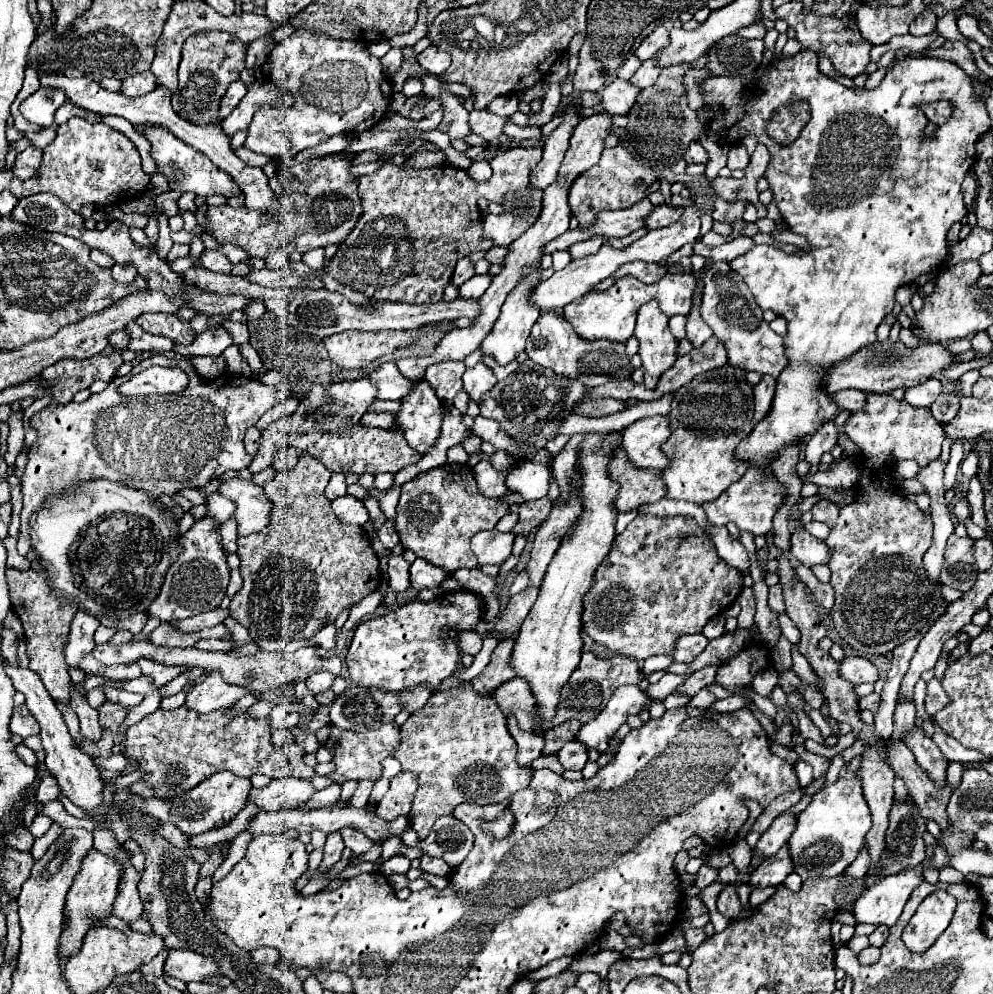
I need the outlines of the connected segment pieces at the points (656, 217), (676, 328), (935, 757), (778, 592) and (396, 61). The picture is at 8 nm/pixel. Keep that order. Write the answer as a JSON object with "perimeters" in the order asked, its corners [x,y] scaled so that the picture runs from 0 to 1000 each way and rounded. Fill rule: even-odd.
{"perimeters":[[[[664,207],[660,209],[652,219],[650,219],[650,229],[652,231],[662,231],[662,229],[670,229],[676,223],[684,221],[684,215],[688,213],[688,209],[674,209],[674,207]]],[[[678,318],[674,322],[674,330],[676,330],[676,334],[680,334],[680,340],[682,342],[690,340],[690,324],[692,324],[690,318]]],[[[921,732],[921,738],[913,738],[913,742],[909,742],[909,744],[917,753],[917,757],[921,759],[923,769],[942,787],[942,791],[952,793],[952,789],[954,789],[952,779],[954,779],[956,767],[950,761],[950,757],[944,753],[944,748],[938,742],[934,742],[927,732]]],[[[782,588],[782,590],[776,590],[776,592],[774,592],[772,608],[774,608],[774,612],[776,612],[780,618],[791,616],[791,606],[789,606],[789,592],[787,592],[787,588]]],[[[394,48],[384,59],[387,73],[394,77],[405,65],[406,54],[402,48]]]]}

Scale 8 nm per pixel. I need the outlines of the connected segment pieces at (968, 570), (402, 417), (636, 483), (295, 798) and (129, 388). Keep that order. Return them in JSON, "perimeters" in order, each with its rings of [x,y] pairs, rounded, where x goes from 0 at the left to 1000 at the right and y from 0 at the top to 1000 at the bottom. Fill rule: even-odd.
{"perimeters":[[[[962,537],[956,539],[952,551],[952,567],[948,573],[950,588],[964,592],[968,596],[974,596],[982,588],[984,573],[982,573],[980,547],[982,543],[976,539],[972,541],[964,541]]],[[[430,382],[416,386],[416,392],[404,402],[404,412],[398,416],[396,433],[406,433],[410,447],[428,457],[442,441],[449,411]]],[[[621,451],[619,459],[615,461],[613,475],[615,475],[615,481],[625,487],[625,493],[621,499],[623,515],[631,515],[646,507],[662,505],[672,497],[668,477],[662,473],[639,473],[631,465],[631,457],[627,457],[627,451]]],[[[289,781],[285,785],[275,785],[269,793],[253,795],[253,805],[257,805],[267,817],[281,817],[281,815],[295,815],[303,813],[311,807],[317,799],[317,791],[311,785]]],[[[152,368],[120,388],[124,398],[150,398],[150,396],[178,396],[190,386],[188,376],[182,370]]]]}

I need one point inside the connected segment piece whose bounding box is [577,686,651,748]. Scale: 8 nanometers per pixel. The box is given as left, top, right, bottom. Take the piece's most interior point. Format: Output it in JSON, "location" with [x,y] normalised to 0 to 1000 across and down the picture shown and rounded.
{"location":[631,704]}

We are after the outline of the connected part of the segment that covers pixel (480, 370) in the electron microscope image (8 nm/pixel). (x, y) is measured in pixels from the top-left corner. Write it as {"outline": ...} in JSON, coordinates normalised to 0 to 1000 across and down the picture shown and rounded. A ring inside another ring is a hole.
{"outline":[[[482,364],[482,366],[476,368],[476,370],[470,370],[468,376],[466,376],[466,392],[468,392],[468,394],[474,398],[474,402],[478,402],[478,404],[482,404],[484,398],[486,398],[490,392],[494,392],[494,388],[498,388],[498,384],[501,384],[498,376],[496,376],[486,364]]]}

